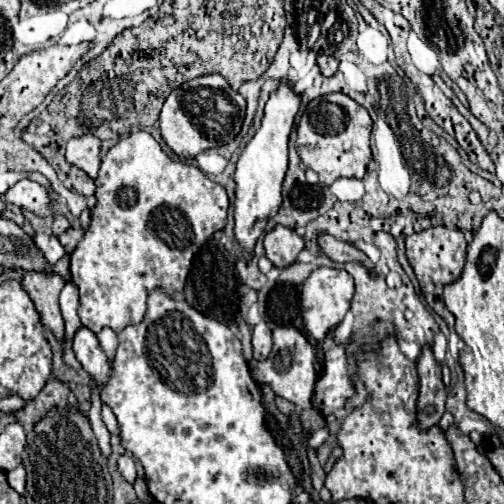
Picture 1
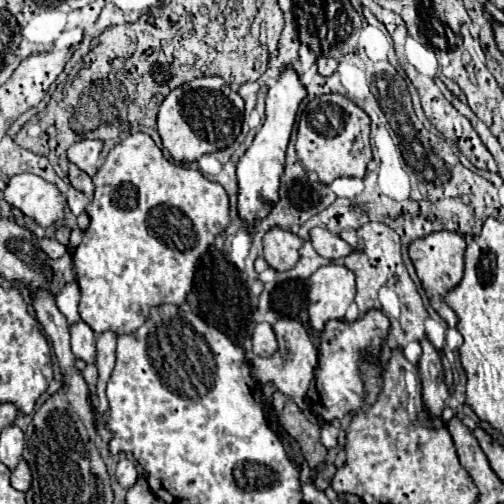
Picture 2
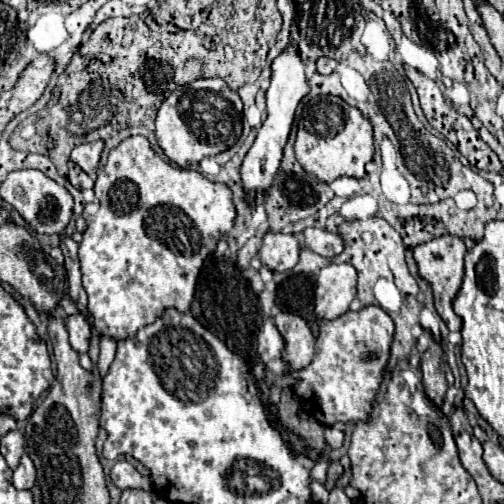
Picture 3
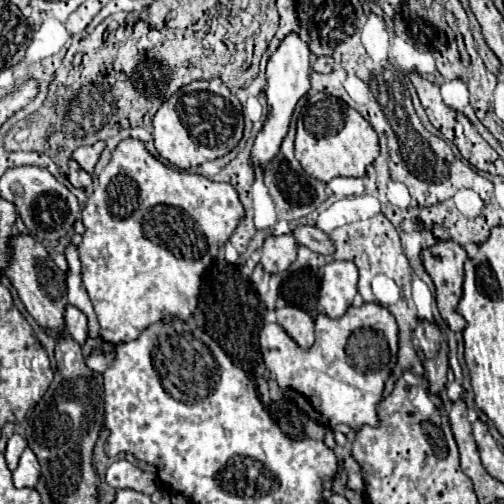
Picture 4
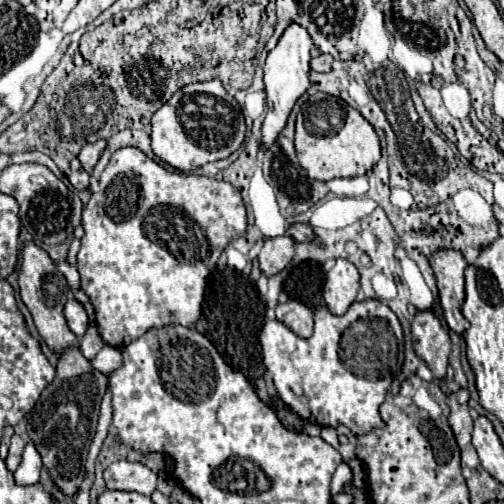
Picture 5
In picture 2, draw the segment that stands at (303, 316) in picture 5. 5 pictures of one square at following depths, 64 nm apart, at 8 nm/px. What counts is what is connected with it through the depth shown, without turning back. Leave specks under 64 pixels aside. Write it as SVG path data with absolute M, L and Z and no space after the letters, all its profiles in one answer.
M278 318L274 324L274 332L278 338L278 350L270 358L254 356L250 362L252 374L258 378L260 384L274 382L276 388L284 396L290 396L300 408L306 408L306 390L308 390L308 384L312 382L312 372L314 372L314 366L318 362L318 352L308 336L308 330L298 320Z

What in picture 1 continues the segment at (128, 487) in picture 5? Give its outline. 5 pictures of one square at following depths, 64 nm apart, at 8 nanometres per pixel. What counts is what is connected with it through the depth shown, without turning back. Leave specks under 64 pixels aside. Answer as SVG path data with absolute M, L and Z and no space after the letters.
M122 454L120 456L120 460L118 460L118 470L120 470L120 474L122 474L122 478L126 480L126 482L134 482L136 480L136 464L134 464L134 460L130 458L130 456L126 456L126 454Z

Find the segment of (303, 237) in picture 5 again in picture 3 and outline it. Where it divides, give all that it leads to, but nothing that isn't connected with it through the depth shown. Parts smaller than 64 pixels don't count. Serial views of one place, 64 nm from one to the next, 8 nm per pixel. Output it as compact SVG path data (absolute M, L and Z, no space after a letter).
M304 228L302 236L304 236L306 246L312 252L320 254L320 256L332 258L332 256L342 252L342 240L340 240L340 236L330 234L330 232L322 230L322 228Z

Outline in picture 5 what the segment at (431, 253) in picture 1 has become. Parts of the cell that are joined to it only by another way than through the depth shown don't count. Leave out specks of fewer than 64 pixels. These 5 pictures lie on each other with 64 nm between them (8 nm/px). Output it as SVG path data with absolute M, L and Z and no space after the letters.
M438 250L430 264L434 268L438 290L440 290L440 304L444 310L444 318L450 330L462 334L468 328L468 320L462 314L464 304L464 268L468 266L464 256L456 250Z

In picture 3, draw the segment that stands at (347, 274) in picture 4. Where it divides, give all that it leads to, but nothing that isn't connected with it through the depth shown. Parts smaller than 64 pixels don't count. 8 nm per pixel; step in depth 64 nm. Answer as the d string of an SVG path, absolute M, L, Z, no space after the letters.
M330 264L322 268L314 294L316 316L338 318L348 312L350 302L356 298L356 268L352 264Z

